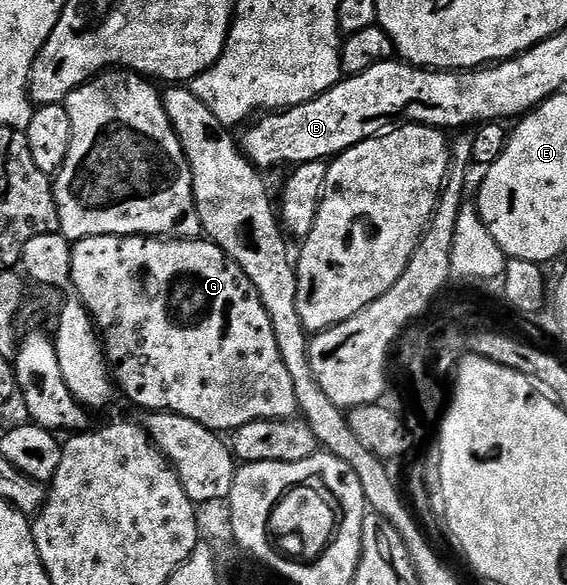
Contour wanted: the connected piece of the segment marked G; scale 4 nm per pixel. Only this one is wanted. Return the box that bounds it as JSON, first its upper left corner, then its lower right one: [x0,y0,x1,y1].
[71,235,298,433]

